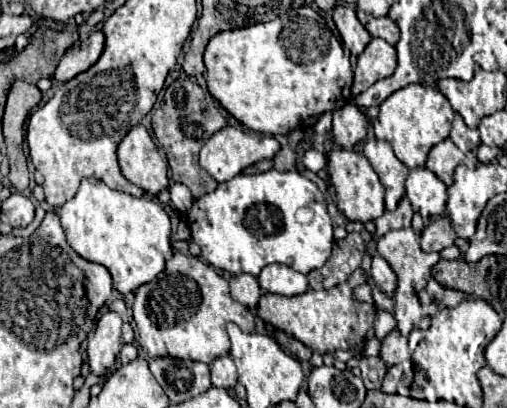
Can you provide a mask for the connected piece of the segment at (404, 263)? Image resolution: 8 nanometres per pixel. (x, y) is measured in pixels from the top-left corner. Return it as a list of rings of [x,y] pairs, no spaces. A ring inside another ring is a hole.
[[[409,227],[409,229],[399,229],[399,231],[389,231],[385,237],[381,237],[377,241],[377,251],[383,259],[387,259],[387,263],[391,265],[391,269],[397,273],[397,291],[395,291],[395,319],[397,319],[397,329],[401,331],[401,335],[409,335],[409,331],[417,326],[420,320],[425,317],[435,317],[439,313],[439,305],[435,301],[431,301],[427,308],[419,303],[417,293],[421,289],[425,289],[427,279],[431,277],[431,267],[441,259],[439,253],[423,253],[419,249],[419,237],[417,233]]]

